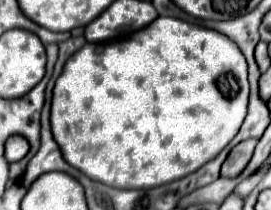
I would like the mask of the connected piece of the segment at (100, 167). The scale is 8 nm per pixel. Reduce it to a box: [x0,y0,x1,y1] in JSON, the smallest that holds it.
[52,17,248,189]

